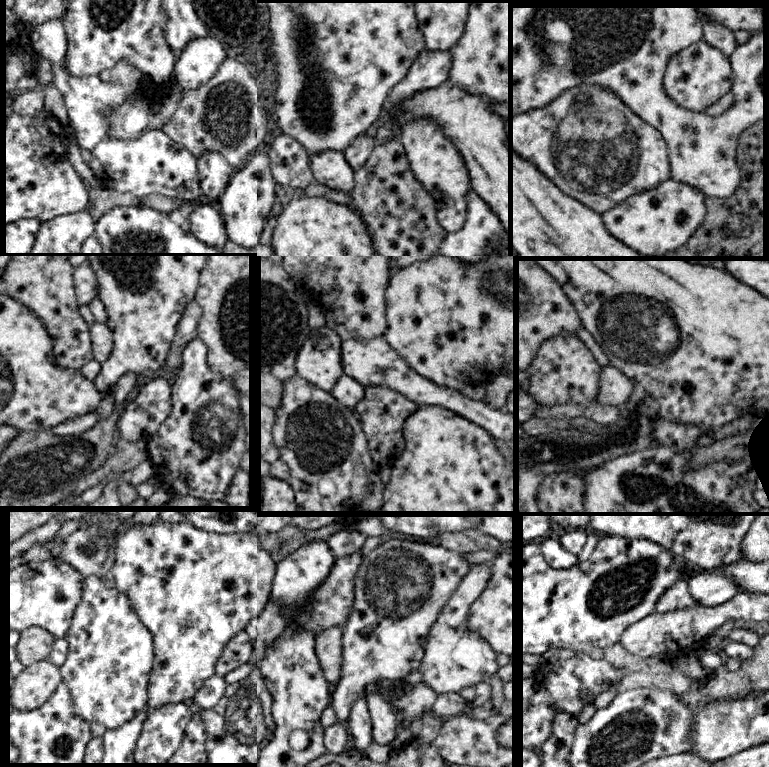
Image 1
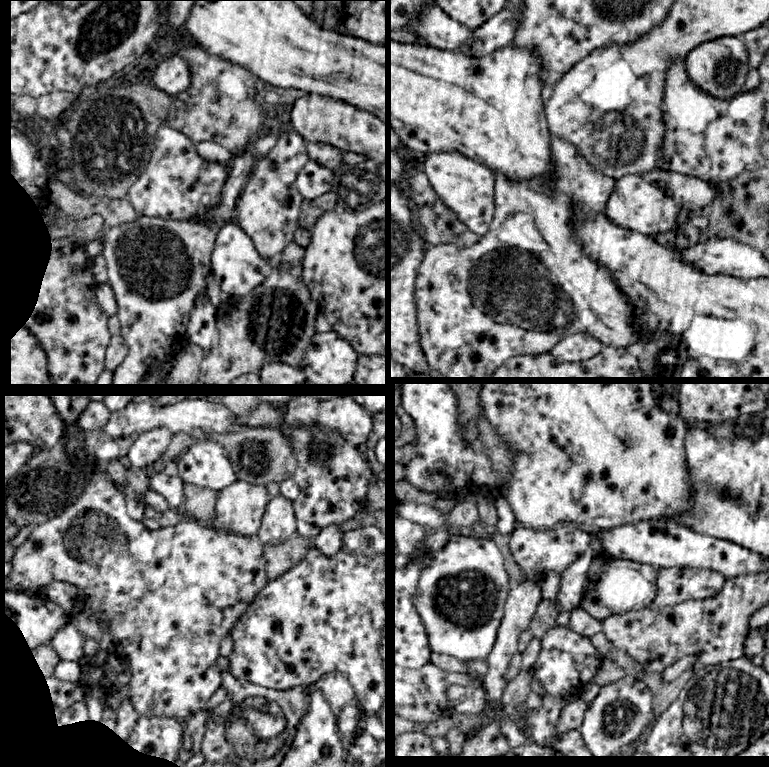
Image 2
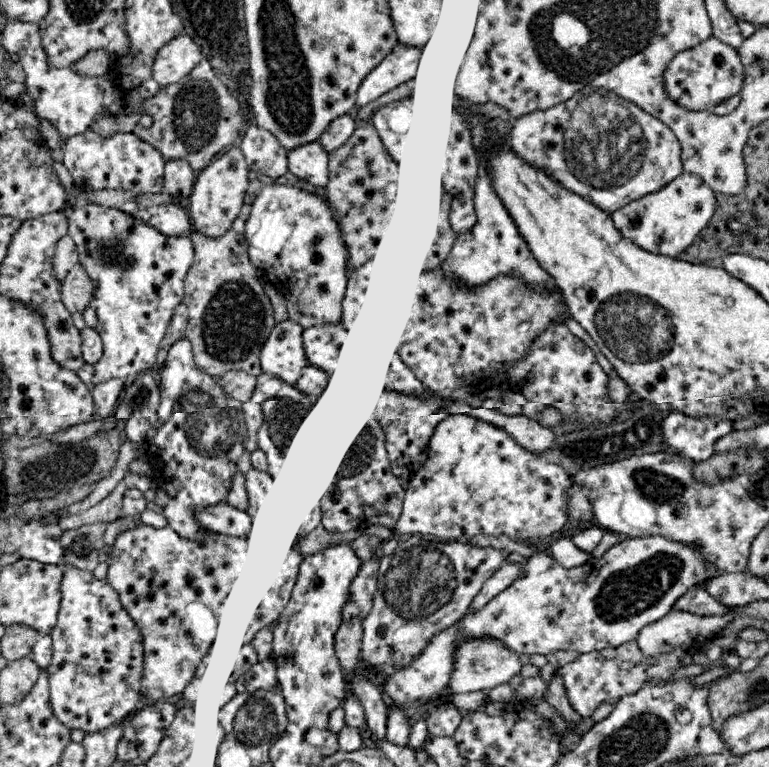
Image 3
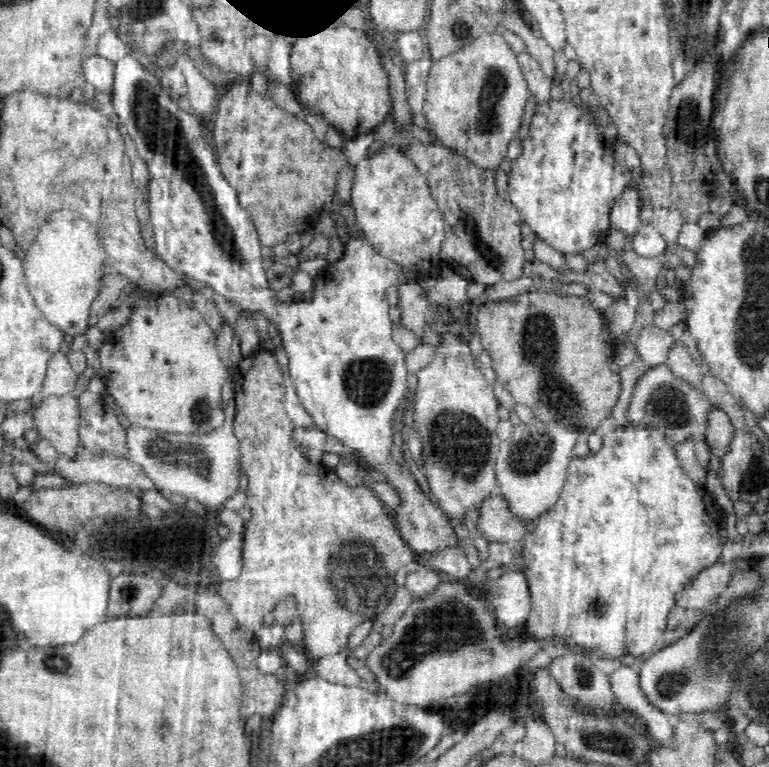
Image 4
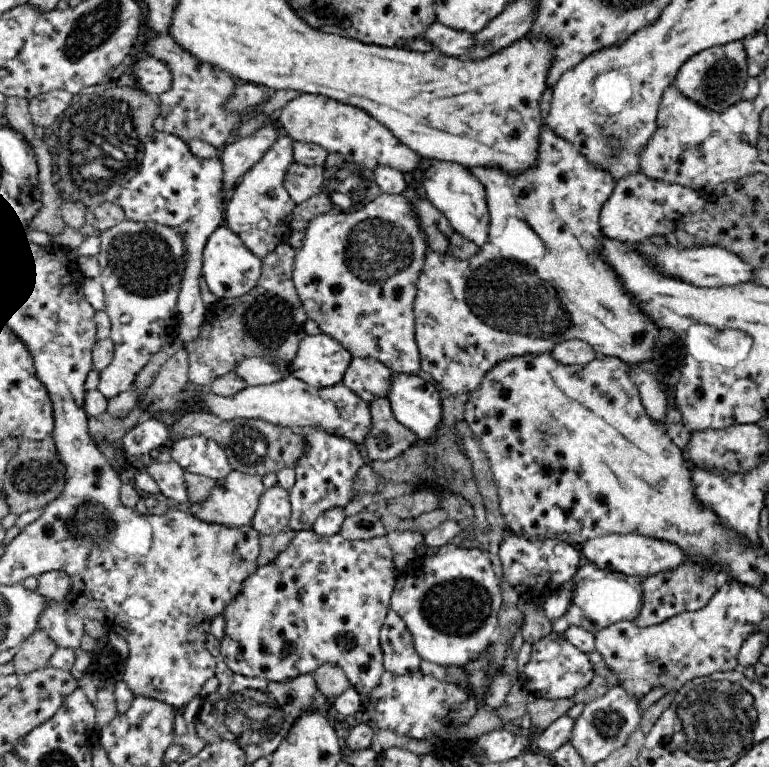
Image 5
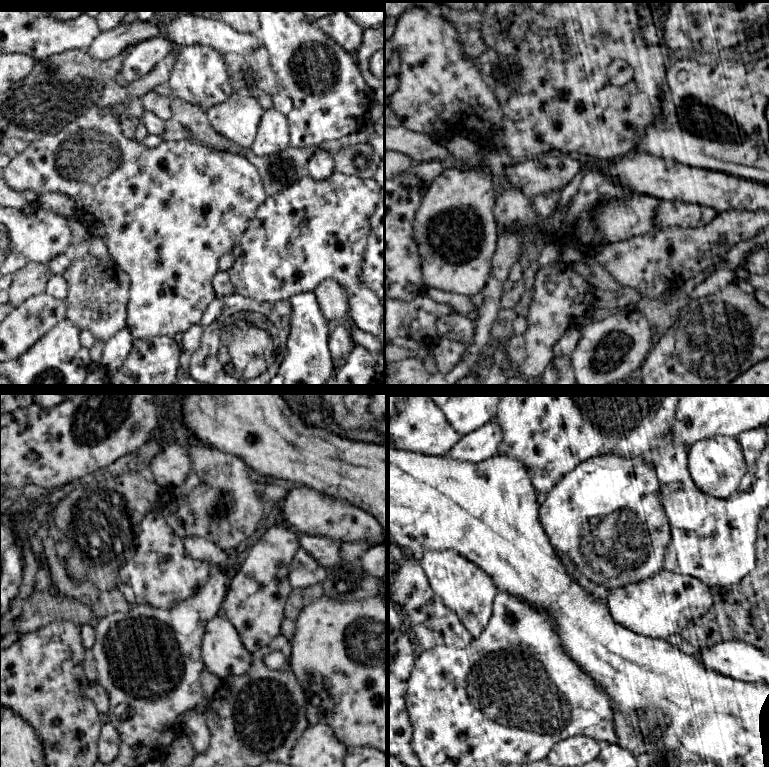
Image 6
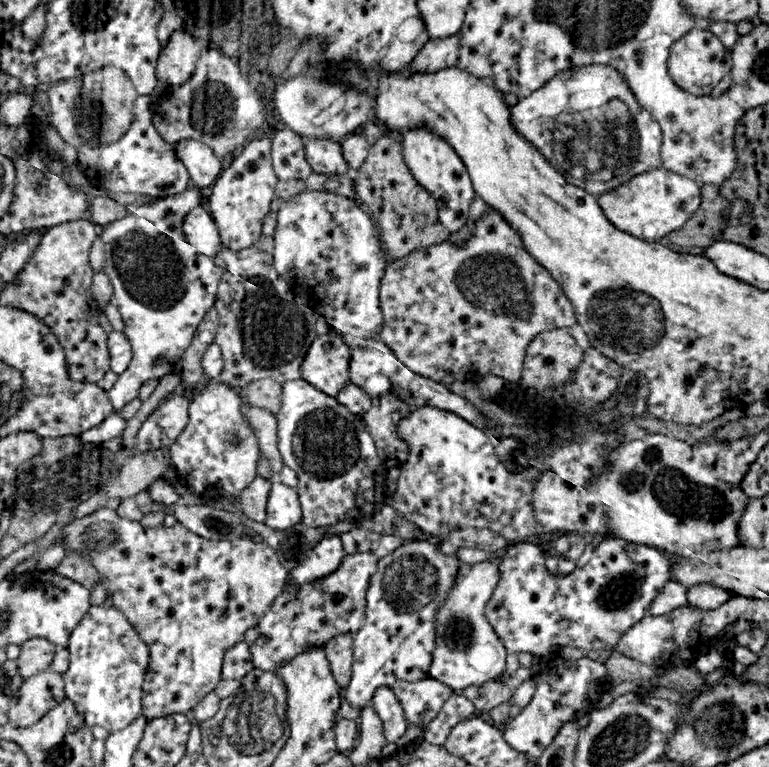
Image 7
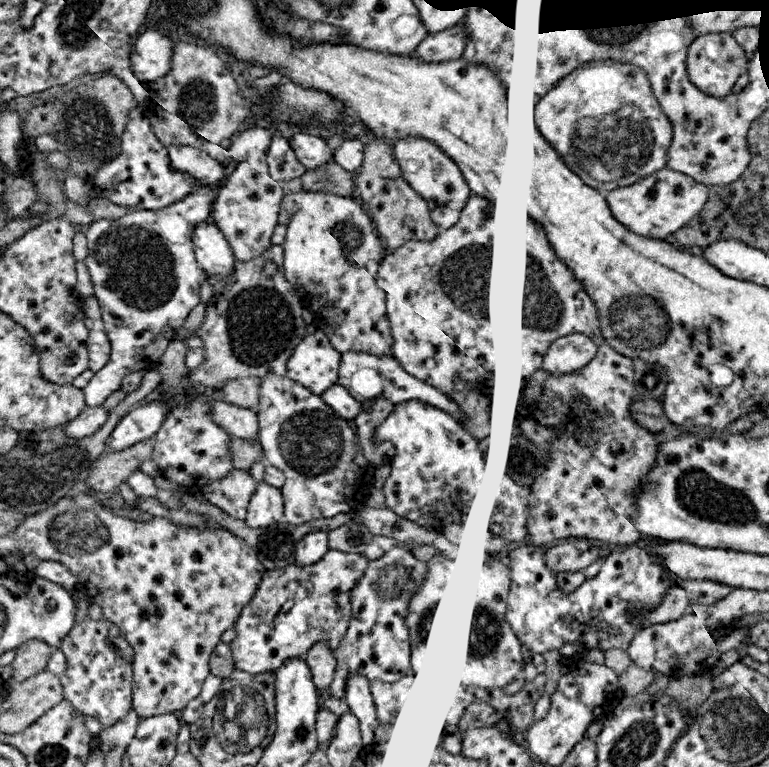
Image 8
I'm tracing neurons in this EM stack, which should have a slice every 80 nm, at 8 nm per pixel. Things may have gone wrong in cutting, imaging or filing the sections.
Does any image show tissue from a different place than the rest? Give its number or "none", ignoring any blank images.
4

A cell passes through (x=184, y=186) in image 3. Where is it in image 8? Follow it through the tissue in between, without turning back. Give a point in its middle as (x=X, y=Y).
(x=207, y=171)

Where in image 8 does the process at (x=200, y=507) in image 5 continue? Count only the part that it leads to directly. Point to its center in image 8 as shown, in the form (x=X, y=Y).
(x=231, y=495)

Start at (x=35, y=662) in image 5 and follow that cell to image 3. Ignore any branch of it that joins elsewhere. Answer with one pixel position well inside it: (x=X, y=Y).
(x=16, y=642)

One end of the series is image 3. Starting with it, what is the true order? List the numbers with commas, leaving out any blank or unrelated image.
3, 1, 7, 8, 6, 2, 5

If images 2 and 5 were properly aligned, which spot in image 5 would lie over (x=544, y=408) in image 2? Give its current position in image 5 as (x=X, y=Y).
(x=534, y=420)

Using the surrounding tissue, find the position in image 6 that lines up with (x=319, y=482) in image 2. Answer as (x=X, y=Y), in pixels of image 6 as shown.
(x=313, y=98)

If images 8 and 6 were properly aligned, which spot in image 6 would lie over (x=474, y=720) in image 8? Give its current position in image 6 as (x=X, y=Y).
(x=448, y=329)

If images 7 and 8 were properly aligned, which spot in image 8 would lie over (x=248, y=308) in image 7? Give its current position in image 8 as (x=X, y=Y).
(x=235, y=307)

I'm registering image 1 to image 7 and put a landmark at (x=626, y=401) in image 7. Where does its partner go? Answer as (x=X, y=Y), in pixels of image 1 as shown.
(x=641, y=411)

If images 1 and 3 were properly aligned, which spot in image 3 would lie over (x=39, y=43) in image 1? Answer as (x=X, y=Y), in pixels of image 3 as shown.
(x=14, y=42)

